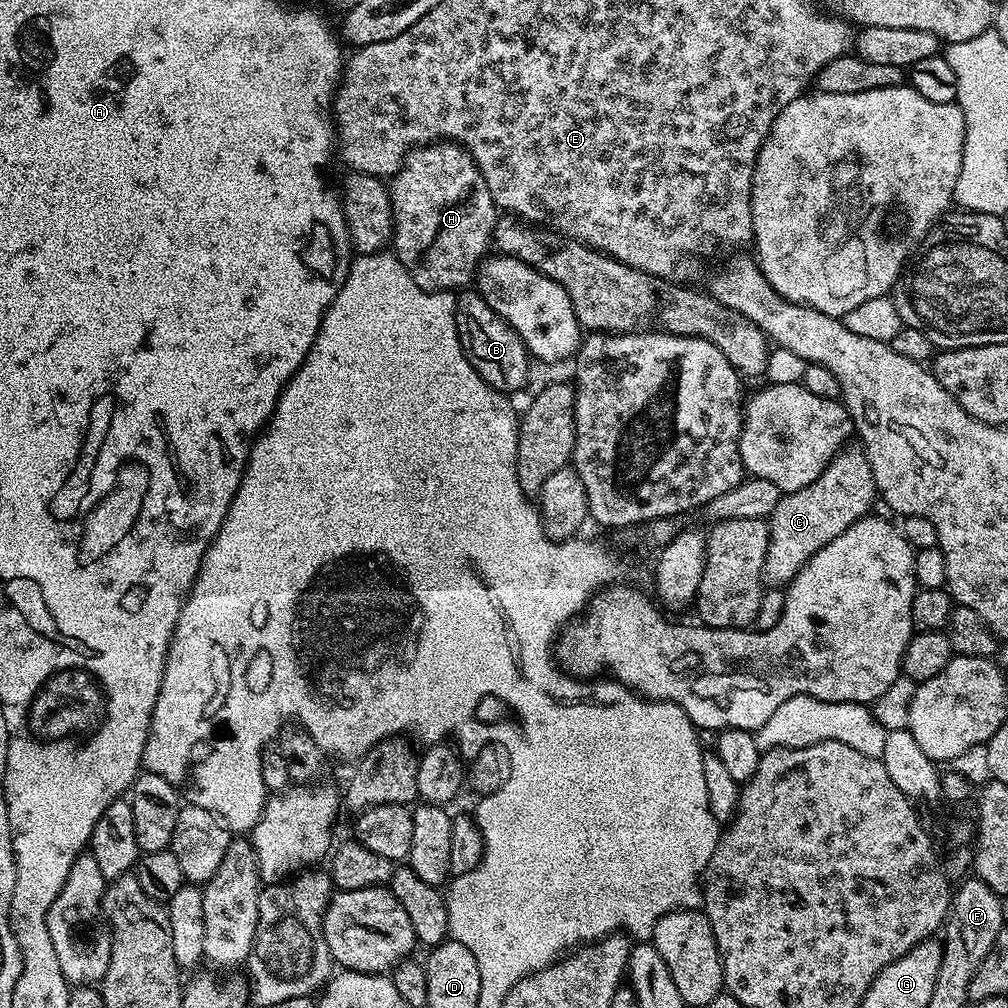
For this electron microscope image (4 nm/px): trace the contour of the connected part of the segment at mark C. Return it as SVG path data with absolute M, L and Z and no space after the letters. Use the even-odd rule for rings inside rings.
M845 447L835 456L830 463L822 470L822 474L818 478L814 478L814 482L810 482L810 486L806 486L797 492L789 492L781 495L778 506L774 506L772 515L767 517L768 521L768 549L766 550L766 558L764 559L764 583L768 586L784 586L789 580L796 577L796 571L809 560L814 554L818 554L818 550L822 550L822 546L826 546L826 542L834 542L834 538L838 538L838 534L842 534L842 530L846 530L854 522L858 522L862 517L869 515L873 511L872 503L877 503L878 493L876 483L874 482L874 474L870 470L870 462L865 458L863 451L859 447Z

